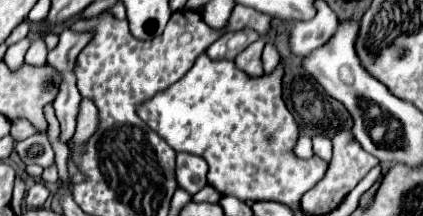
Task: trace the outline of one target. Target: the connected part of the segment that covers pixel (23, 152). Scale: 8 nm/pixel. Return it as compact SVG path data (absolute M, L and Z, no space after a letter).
M33 134L17 142L17 154L25 164L39 164L43 168L49 168L55 162L55 152L47 134Z

